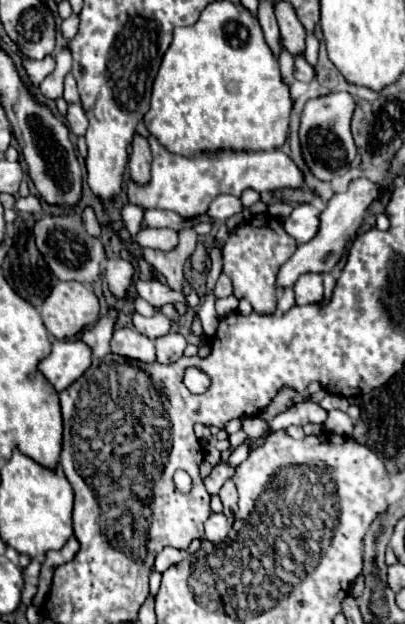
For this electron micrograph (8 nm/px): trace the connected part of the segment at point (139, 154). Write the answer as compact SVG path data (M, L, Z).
M135 134L131 142L131 156L129 156L129 174L135 182L147 182L149 180L149 166L151 166L151 150L149 142L141 136Z

